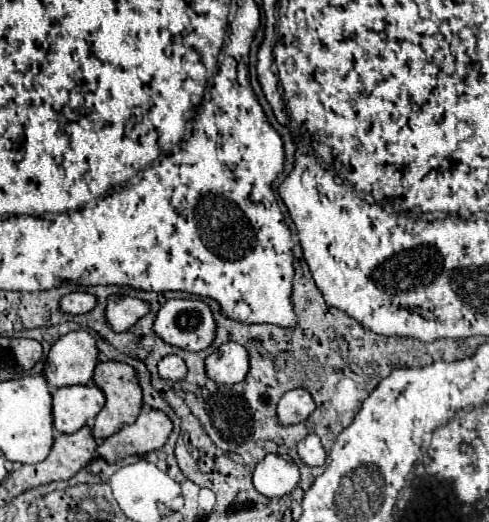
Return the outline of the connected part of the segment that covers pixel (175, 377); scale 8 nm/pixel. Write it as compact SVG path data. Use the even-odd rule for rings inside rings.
M167 355L159 361L157 371L159 371L159 377L165 381L181 381L187 375L187 365L181 357Z

